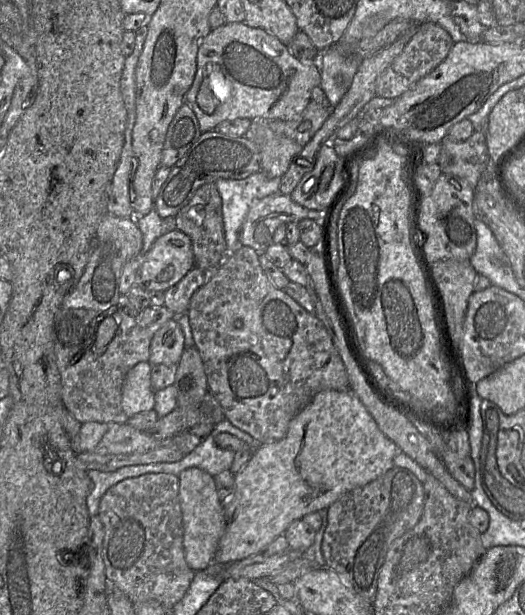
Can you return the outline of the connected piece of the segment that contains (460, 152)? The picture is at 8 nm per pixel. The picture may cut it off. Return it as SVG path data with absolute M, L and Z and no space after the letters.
M474 131L464 141L445 137L440 143L438 164L442 173L463 178L475 189L489 161L484 131Z

